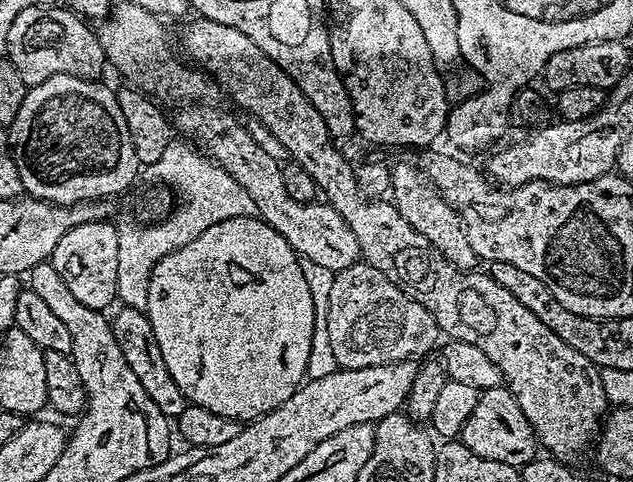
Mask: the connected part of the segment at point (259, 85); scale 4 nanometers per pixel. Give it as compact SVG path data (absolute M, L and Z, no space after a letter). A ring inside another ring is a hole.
M202 17L192 20L192 23L183 27L183 51L188 55L186 58L202 68L222 94L224 91L244 113L261 121L261 125L265 125L269 133L273 133L273 137L277 137L277 141L281 141L281 145L289 149L292 160L299 163L301 169L309 173L309 177L313 177L322 198L333 209L337 209L349 229L353 229L362 262L385 273L385 277L389 277L389 281L393 281L397 289L413 297L413 301L425 305L425 309L429 309L429 313L437 321L440 332L448 340L475 343L477 349L481 349L481 353L485 353L485 357L489 357L489 361L497 365L497 369L503 374L503 383L513 393L517 405L521 405L521 413L525 413L529 425L535 430L536 440L541 444L542 450L543 447L547 450L544 452L548 456L560 461L571 461L574 455L581 454L590 443L592 446L599 438L609 411L600 368L589 361L589 357L577 353L577 349L565 345L565 341L561 341L561 337L557 337L557 333L553 333L549 325L541 325L541 321L537 321L537 317L533 317L533 313L529 313L529 309L525 309L525 305L521 305L521 301L517 301L513 293L501 289L501 285L497 285L490 274L483 272L482 275L482 270L479 269L458 271L453 264L445 261L445 257L437 253L437 249L433 249L429 241L425 241L425 237L421 237L421 233L417 233L417 229L413 229L413 225L405 221L405 217L401 217L394 202L387 199L365 199L357 189L354 166L350 162L347 164L346 157L335 148L338 146L325 125L325 117L321 117L321 113L313 109L309 97L305 97L300 87L260 47L253 45L253 41L249 41L249 37L241 33L241 29L233 29L233 25L221 25L221 21L209 21Z

